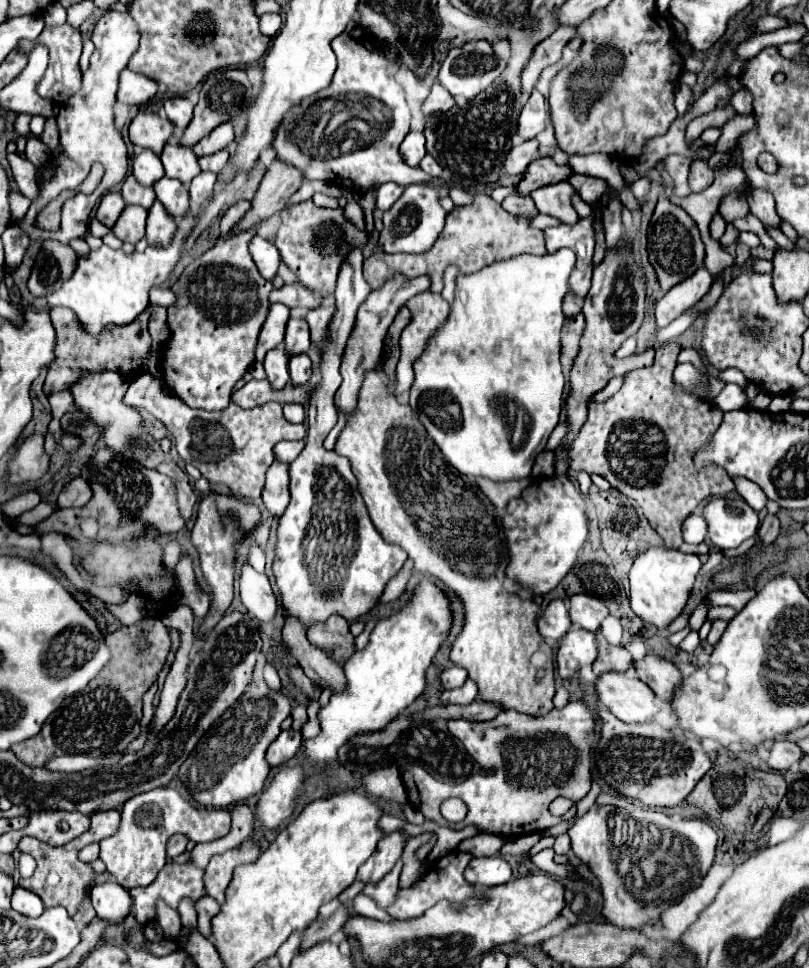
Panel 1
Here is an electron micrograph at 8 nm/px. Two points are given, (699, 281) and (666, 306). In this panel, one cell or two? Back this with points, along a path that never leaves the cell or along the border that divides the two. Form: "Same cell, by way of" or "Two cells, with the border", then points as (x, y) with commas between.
Same cell, by way of (683, 295)

